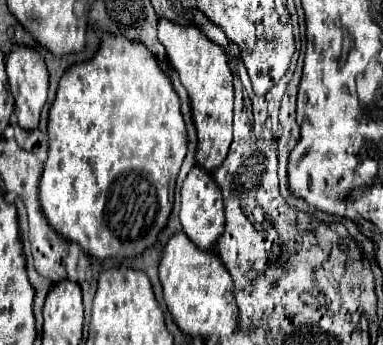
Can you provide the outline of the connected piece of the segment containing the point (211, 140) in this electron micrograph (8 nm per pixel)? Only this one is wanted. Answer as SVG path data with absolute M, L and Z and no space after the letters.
M165 18L159 20L159 42L165 46L169 62L189 92L193 122L199 136L195 160L201 168L213 172L223 164L233 138L233 74L227 56L223 48L209 40L199 28L181 26Z

